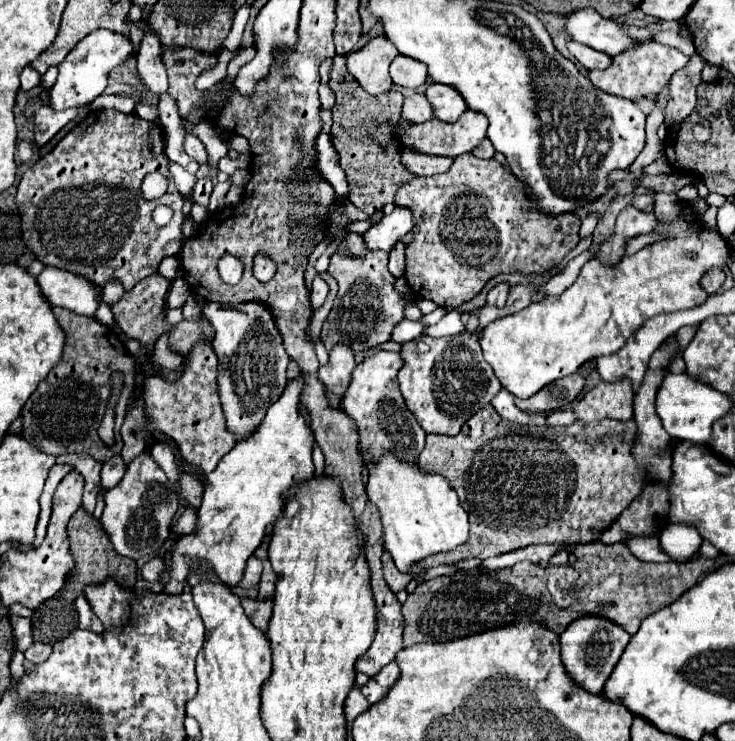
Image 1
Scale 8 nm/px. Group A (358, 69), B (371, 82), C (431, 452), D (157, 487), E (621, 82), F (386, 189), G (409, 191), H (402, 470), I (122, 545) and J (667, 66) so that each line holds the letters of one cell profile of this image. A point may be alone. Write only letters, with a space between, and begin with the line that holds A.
A B
C
D I
E J
F
G
H

